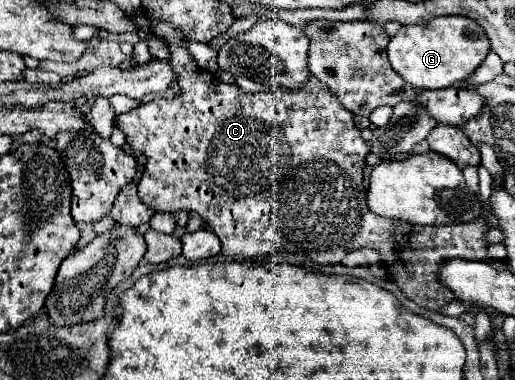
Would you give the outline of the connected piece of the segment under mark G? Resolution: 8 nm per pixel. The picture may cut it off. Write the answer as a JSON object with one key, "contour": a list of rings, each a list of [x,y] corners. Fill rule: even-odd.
{"contour":[[[437,16],[423,26],[401,26],[389,40],[387,56],[393,70],[413,88],[437,90],[467,80],[489,50],[489,40],[477,22],[463,16]]]}

